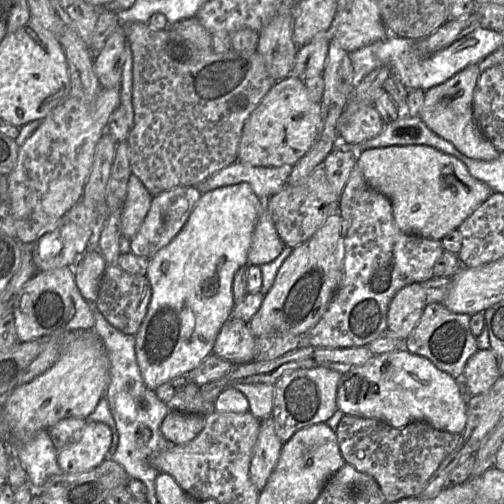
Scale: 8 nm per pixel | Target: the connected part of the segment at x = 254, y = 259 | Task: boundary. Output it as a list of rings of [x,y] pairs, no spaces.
[[[260,198],[260,200],[260,214],[254,228],[251,246],[248,251],[248,263],[257,266],[273,261],[281,254],[285,246],[269,214],[269,198]]]

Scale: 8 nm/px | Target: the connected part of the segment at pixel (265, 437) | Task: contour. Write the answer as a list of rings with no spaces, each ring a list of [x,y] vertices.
[[[272,417],[261,421],[249,467],[250,480],[260,492],[278,463],[283,444],[276,435]]]

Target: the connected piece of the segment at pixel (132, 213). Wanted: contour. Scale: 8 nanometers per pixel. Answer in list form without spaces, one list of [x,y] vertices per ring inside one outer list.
[[[134,174],[128,181],[127,194],[121,213],[121,233],[132,239],[139,231],[152,202],[153,196]]]

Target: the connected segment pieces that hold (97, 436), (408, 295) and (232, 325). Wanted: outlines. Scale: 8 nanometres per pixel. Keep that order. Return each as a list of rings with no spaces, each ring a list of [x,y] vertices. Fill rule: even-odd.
[[[88,422],[80,441],[58,451],[57,463],[63,473],[89,471],[107,459],[112,432],[102,422]]]
[[[413,283],[395,294],[387,314],[387,329],[405,341],[419,322],[427,305],[421,283]]]
[[[229,318],[221,327],[213,354],[235,365],[255,360],[256,337],[248,323]]]

